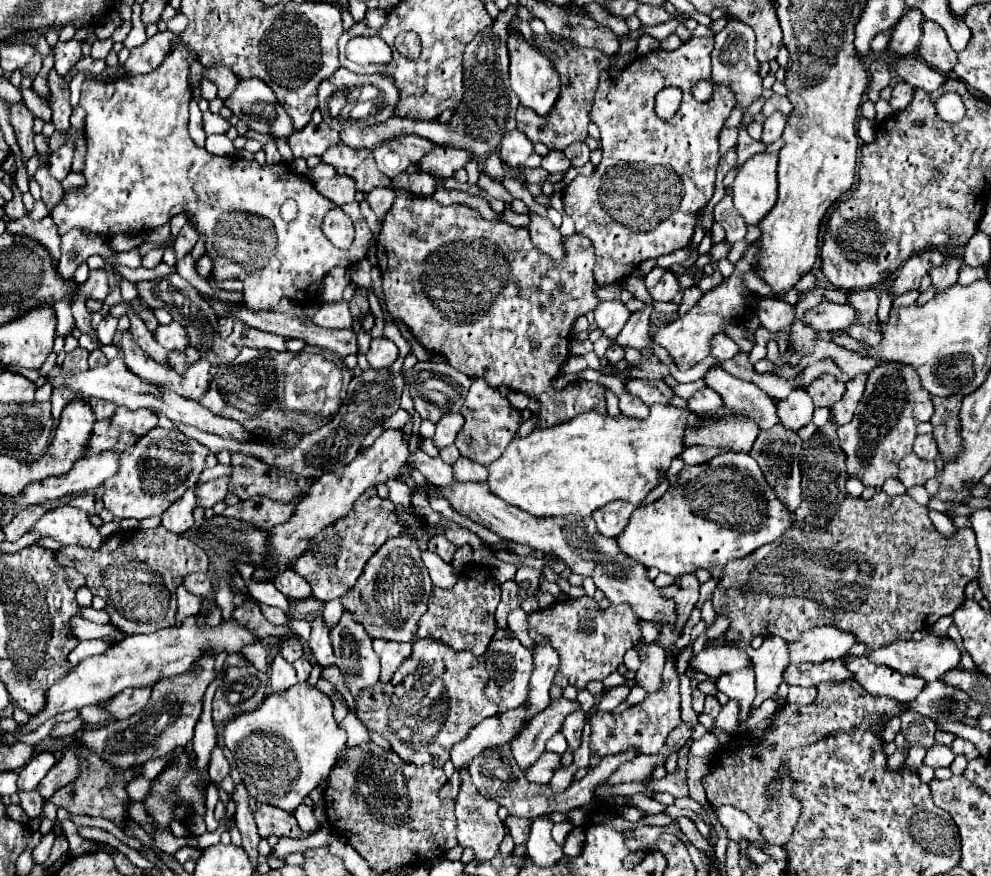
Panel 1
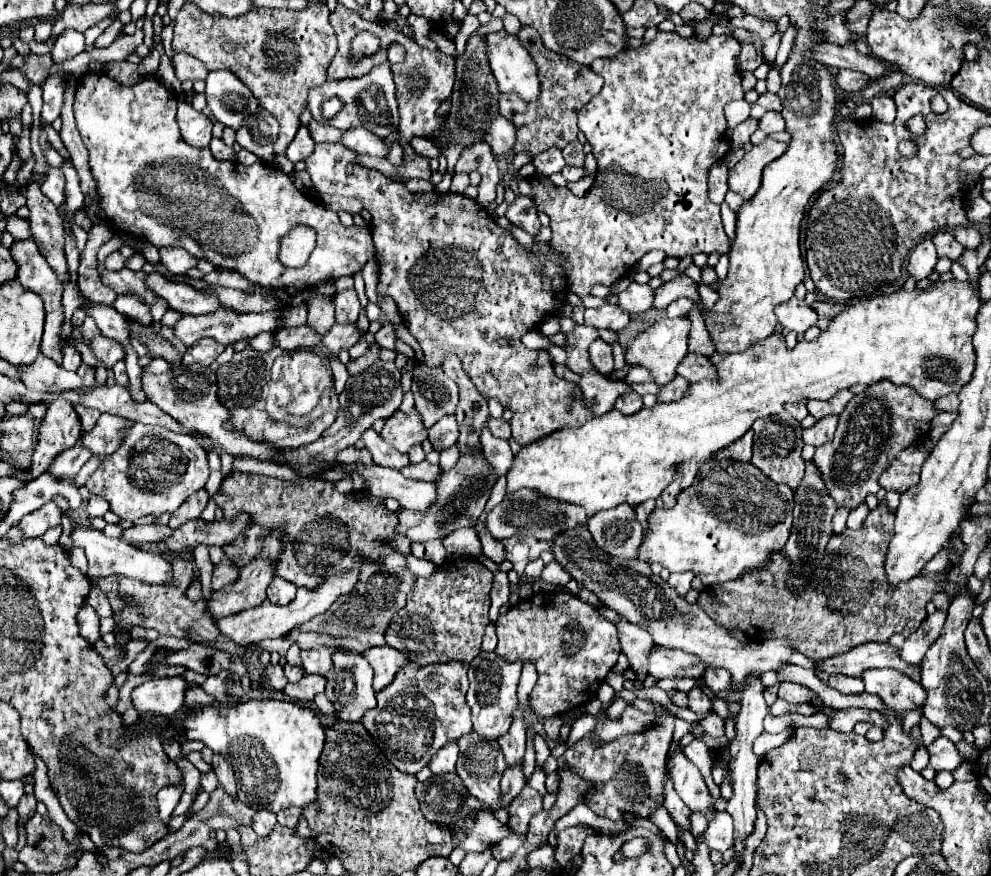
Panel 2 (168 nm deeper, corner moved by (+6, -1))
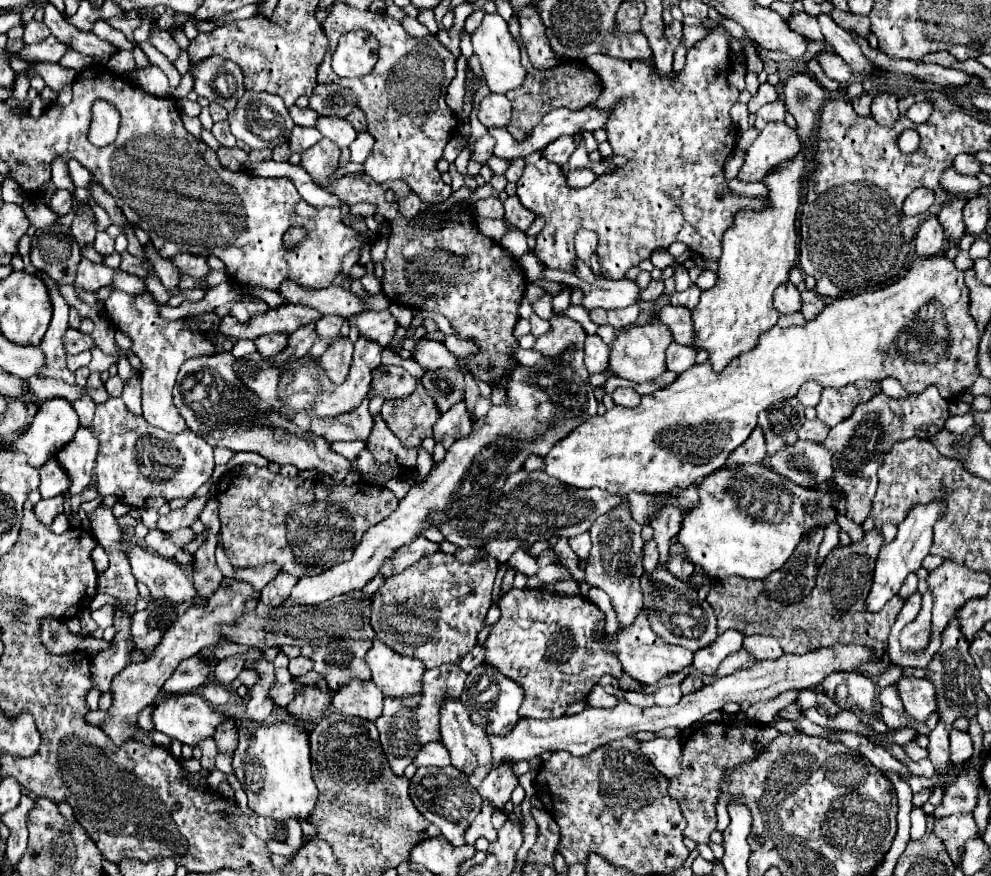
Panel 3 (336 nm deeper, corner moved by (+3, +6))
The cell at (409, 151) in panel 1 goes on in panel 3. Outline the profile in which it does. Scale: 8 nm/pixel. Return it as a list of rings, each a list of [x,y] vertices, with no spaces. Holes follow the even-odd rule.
[[[320,116],[318,122],[316,122],[316,128],[320,130],[322,136],[332,140],[338,148],[348,148],[350,142],[356,138],[352,124],[344,118],[324,118],[324,116]]]

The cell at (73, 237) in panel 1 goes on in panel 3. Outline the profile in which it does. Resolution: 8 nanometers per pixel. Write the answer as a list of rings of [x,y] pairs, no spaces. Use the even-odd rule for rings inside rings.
[[[48,36],[44,42],[34,46],[24,46],[20,58],[26,62],[58,62],[70,48],[60,44],[54,36]]]

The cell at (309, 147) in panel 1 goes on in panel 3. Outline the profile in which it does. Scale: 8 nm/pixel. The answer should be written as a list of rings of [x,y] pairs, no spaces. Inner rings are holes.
[[[294,126],[288,144],[290,144],[290,150],[292,152],[302,154],[304,150],[312,148],[320,140],[322,140],[322,136],[320,136],[320,132],[316,132],[316,128],[300,128],[300,126]]]

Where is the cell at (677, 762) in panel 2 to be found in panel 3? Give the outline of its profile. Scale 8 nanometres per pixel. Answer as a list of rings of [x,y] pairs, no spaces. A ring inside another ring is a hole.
[[[654,738],[648,742],[640,742],[640,752],[654,764],[654,768],[666,776],[672,778],[680,774],[680,752],[682,742],[678,738]]]

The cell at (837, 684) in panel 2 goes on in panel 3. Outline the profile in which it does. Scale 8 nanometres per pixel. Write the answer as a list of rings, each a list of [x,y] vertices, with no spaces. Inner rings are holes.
[[[834,672],[832,676],[824,678],[822,686],[826,688],[828,698],[832,698],[844,710],[858,708],[868,718],[880,714],[876,684],[862,674]]]

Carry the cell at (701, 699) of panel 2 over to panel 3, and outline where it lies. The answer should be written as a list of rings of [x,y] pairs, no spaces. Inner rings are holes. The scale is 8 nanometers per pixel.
[[[690,674],[682,684],[680,684],[680,688],[682,688],[682,694],[688,694],[688,692],[696,692],[696,690],[700,690],[704,686],[704,682],[702,682],[702,678],[698,678],[698,676],[694,676],[694,674]]]

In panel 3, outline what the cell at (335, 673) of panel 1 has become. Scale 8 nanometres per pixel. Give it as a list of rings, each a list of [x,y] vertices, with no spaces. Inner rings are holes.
[[[288,682],[288,684],[274,684],[270,690],[268,690],[268,696],[272,698],[272,702],[276,706],[288,706],[288,702],[294,698],[294,692],[296,690],[302,690],[306,688],[304,684],[296,684],[296,682]]]

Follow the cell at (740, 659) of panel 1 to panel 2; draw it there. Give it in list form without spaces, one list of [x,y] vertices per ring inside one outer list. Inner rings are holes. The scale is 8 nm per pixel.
[[[653,647],[649,661],[649,675],[657,679],[673,679],[673,677],[703,677],[705,663],[697,659],[697,655],[689,655],[685,651],[673,651],[665,647]]]

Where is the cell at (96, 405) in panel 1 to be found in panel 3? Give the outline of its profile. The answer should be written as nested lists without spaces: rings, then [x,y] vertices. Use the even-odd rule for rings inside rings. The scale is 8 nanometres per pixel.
[[[80,396],[78,400],[72,402],[72,408],[76,410],[78,418],[80,418],[80,426],[90,426],[92,424],[92,416],[96,412],[96,404],[90,396]]]

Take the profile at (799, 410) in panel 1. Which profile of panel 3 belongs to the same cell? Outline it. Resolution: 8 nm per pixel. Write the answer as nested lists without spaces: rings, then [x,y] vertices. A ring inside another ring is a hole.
[[[806,382],[800,392],[798,392],[798,400],[802,406],[816,406],[820,402],[820,392],[822,392],[822,386],[818,382]]]

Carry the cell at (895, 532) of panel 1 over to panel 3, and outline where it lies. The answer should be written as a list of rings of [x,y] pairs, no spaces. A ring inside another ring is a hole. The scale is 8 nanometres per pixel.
[[[872,530],[864,536],[862,542],[850,544],[844,548],[834,548],[830,552],[832,560],[822,566],[822,572],[816,576],[816,586],[806,596],[806,602],[780,604],[768,600],[762,582],[746,578],[724,578],[714,580],[706,602],[714,608],[718,618],[718,634],[726,630],[738,630],[744,636],[760,634],[780,640],[784,652],[806,654],[818,648],[838,646],[838,644],[862,644],[874,652],[876,660],[882,660],[886,654],[888,632],[904,606],[902,598],[892,598],[892,608],[882,608],[878,614],[864,612],[864,596],[872,586],[872,568],[876,564],[878,550],[882,546],[882,534]],[[838,610],[838,618],[830,612]]]

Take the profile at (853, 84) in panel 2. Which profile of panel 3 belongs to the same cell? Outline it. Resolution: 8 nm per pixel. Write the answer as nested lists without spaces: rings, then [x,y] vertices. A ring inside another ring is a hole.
[[[820,52],[816,58],[824,70],[824,74],[836,82],[846,82],[852,74],[850,68],[844,64],[844,60],[840,60],[840,56],[836,56],[836,52]]]

